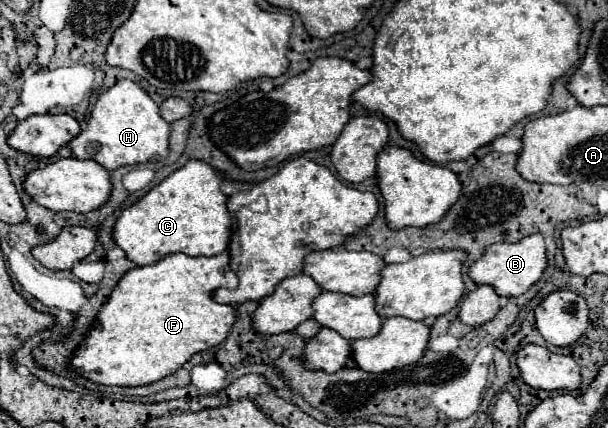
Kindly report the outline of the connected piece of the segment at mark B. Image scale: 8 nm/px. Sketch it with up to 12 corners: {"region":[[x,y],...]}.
{"region":[[543,237],[493,243],[469,267],[477,285],[519,297],[541,279]]}

